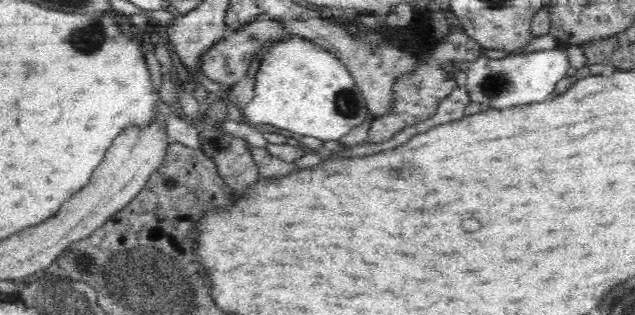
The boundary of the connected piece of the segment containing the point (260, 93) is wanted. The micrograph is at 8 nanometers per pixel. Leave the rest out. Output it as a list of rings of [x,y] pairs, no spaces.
[[[291,35],[276,42],[267,56],[261,61],[255,78],[253,99],[242,107],[244,124],[262,126],[269,124],[270,128],[285,130],[287,134],[299,139],[303,137],[316,138],[318,143],[327,140],[340,140],[356,126],[366,122],[369,114],[363,92],[357,87],[354,77],[342,62],[331,53],[322,51],[320,47],[298,35]]]

